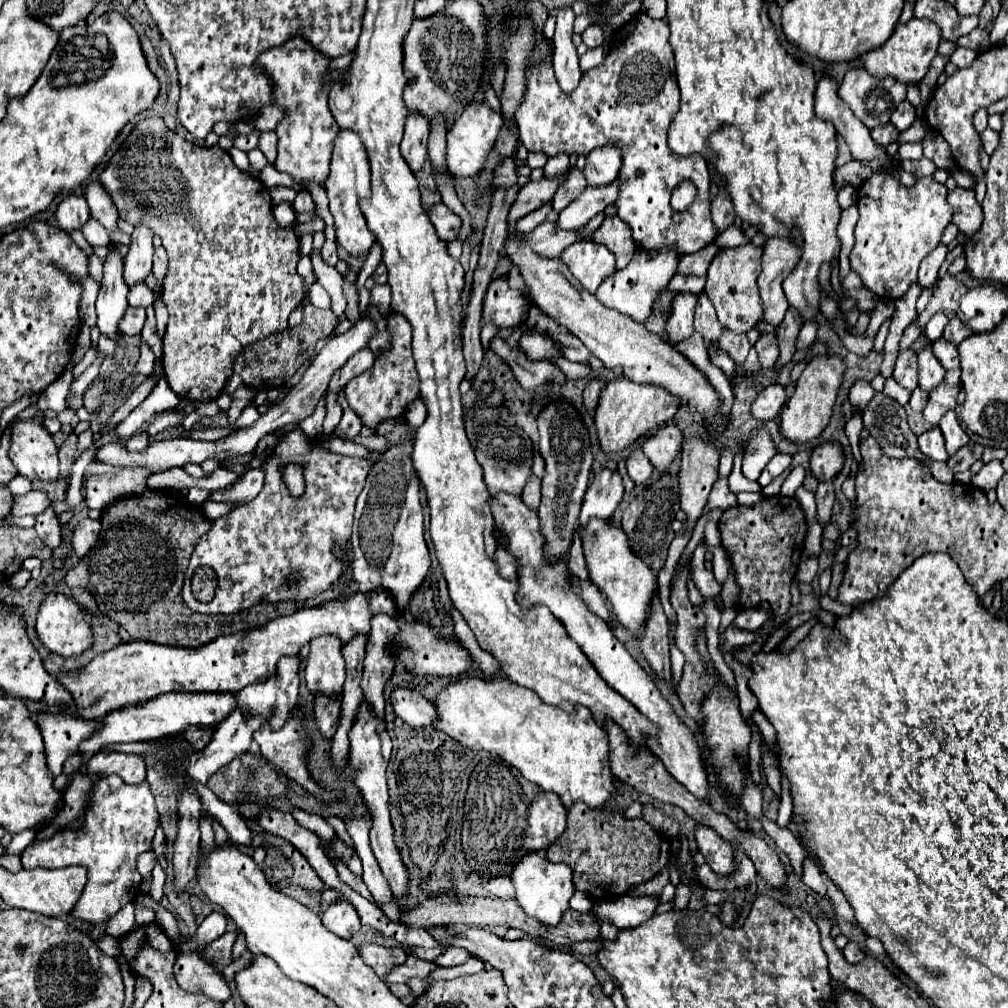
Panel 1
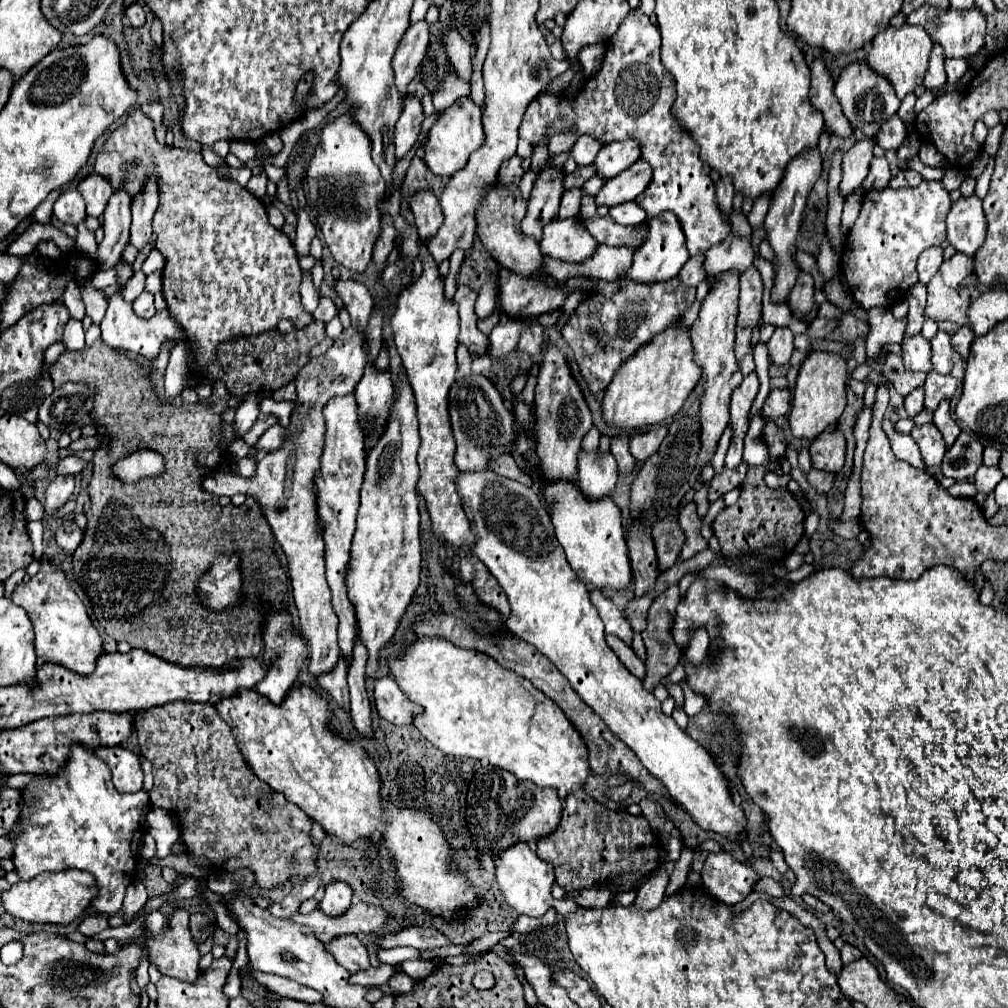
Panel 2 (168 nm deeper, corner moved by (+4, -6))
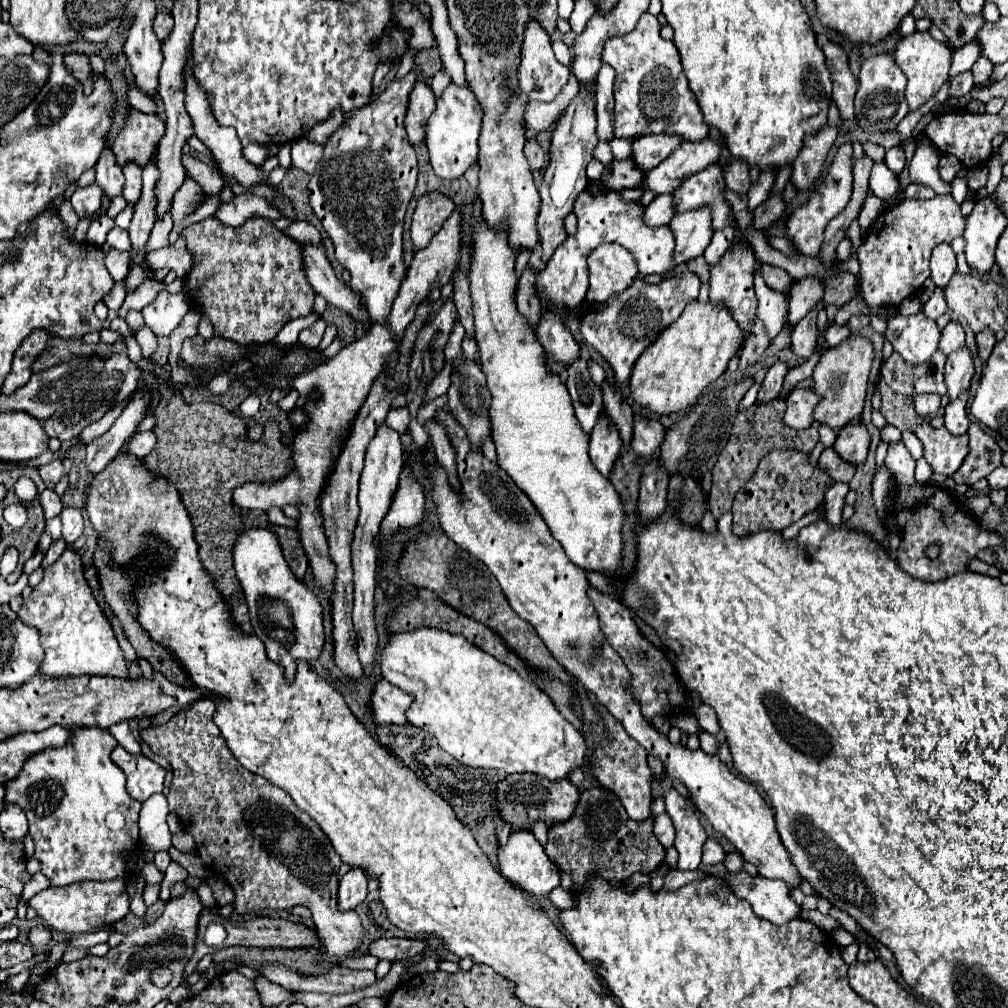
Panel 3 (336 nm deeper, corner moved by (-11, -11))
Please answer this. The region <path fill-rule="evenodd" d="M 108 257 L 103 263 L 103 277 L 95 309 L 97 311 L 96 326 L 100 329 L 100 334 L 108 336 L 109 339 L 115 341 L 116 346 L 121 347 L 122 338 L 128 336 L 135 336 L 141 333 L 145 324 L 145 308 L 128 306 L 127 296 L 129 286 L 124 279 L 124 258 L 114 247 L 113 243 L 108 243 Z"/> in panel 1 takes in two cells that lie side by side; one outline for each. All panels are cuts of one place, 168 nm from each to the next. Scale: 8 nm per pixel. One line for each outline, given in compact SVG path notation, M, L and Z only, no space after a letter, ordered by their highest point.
M108 243L108 257L103 263L103 277L95 309L97 311L96 326L100 334L108 336L115 341L116 346L121 347L123 336L119 334L119 321L128 308L127 296L129 286L124 279L124 258L114 247Z
M131 307L126 308L123 320L119 321L119 334L123 337L135 336L141 333L145 324L145 308Z

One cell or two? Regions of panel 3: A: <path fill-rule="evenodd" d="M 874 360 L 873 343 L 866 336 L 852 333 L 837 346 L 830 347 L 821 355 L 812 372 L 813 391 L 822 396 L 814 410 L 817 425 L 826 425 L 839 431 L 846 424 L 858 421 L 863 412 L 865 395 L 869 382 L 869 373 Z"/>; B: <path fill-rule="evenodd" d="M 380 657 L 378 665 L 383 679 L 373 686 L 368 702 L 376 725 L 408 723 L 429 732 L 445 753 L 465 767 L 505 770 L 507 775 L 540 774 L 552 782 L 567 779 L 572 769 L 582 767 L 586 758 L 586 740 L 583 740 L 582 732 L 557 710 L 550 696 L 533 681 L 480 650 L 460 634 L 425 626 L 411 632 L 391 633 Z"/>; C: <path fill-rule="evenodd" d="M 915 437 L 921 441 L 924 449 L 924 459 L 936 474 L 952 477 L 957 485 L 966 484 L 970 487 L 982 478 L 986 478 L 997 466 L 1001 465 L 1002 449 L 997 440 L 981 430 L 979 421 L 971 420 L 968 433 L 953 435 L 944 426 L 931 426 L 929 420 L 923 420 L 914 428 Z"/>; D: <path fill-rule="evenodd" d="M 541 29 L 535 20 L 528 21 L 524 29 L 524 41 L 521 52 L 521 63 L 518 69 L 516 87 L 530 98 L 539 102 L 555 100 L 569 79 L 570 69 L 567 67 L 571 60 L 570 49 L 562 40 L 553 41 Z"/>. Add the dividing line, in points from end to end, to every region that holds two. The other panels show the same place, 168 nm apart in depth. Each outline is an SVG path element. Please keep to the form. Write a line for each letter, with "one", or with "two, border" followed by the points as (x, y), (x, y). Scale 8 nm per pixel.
A: one
B: two, border (383, 679), (400, 687), (411, 697), (410, 704), (404, 711), (408, 722)
C: two, border (968, 433), (968, 453), (952, 476)
D: two, border (552, 42), (551, 48), (554, 57), (566, 66)

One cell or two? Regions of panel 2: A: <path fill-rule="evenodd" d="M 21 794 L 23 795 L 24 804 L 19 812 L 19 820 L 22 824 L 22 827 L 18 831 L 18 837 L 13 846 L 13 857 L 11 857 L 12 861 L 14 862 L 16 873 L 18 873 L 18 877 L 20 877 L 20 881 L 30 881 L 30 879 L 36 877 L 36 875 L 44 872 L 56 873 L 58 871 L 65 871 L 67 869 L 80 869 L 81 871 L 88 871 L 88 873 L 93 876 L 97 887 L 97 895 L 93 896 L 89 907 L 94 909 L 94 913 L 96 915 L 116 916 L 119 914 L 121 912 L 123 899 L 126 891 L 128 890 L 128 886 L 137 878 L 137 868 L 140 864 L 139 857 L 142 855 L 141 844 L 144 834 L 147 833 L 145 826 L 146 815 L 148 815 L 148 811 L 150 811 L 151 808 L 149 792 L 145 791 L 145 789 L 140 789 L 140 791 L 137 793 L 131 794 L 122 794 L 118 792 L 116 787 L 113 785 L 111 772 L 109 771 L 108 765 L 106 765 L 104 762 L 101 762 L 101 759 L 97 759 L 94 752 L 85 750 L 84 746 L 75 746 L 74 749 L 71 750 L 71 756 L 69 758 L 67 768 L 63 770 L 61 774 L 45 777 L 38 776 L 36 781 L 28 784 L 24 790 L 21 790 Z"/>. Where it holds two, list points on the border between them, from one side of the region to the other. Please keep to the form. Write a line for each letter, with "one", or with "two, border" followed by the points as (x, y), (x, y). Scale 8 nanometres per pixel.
A: one

